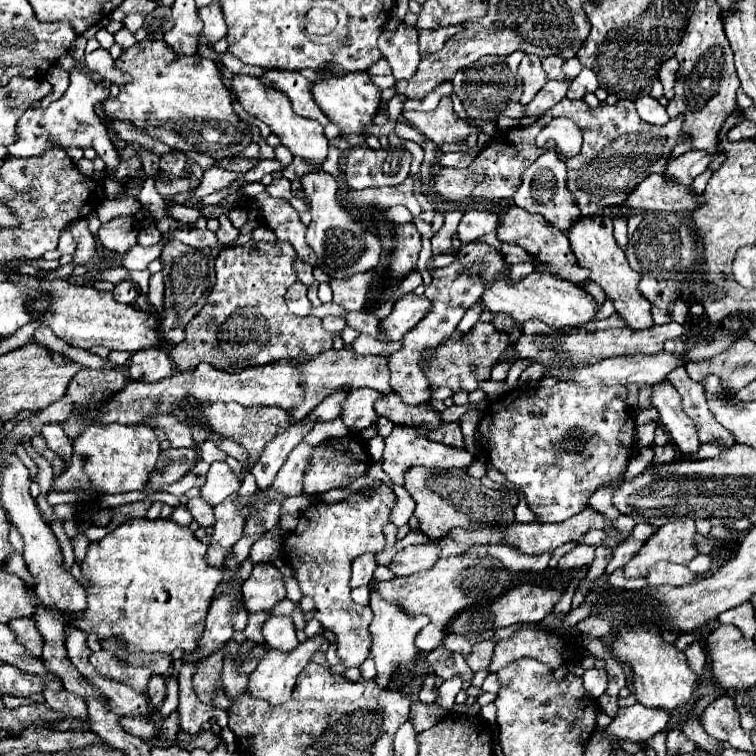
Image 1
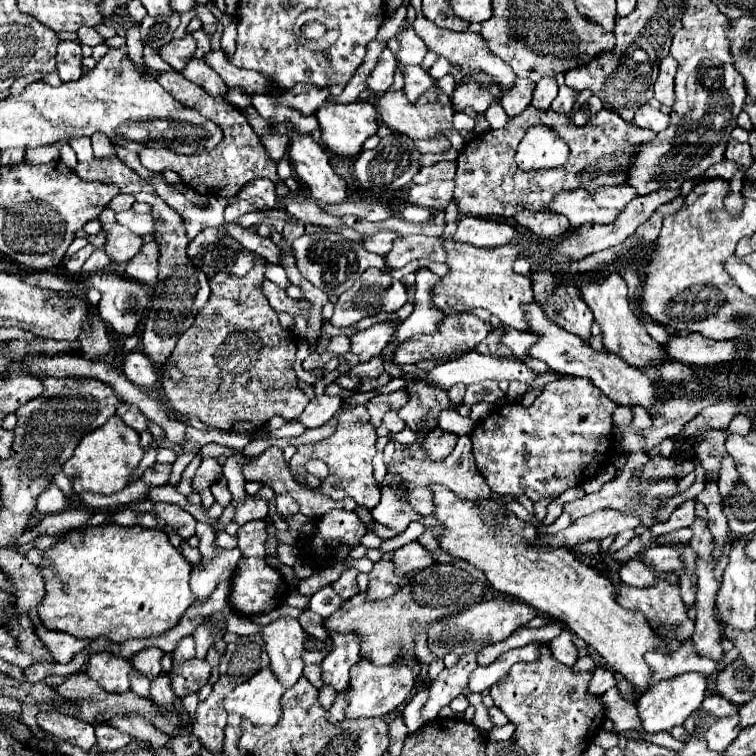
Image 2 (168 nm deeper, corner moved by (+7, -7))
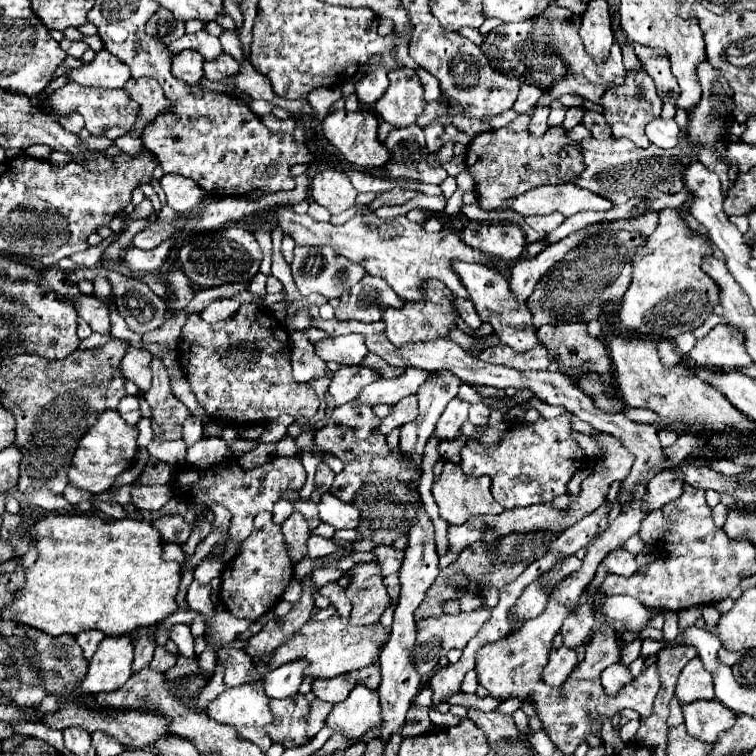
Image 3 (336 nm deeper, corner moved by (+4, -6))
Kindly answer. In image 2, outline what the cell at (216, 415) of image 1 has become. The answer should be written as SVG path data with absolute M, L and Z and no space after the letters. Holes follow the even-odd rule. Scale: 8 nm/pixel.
M256 256L252 270L242 278L228 276L222 272L210 278L210 300L198 310L194 324L180 336L172 356L166 360L160 372L160 394L156 394L156 398L166 398L168 406L180 416L194 416L206 426L224 432L232 432L250 424L254 432L256 428L268 424L272 416L296 418L306 408L310 398L298 386L298 376L294 372L298 344L290 332L284 332L278 322L278 314L270 308L266 296L260 290L260 284L266 280L266 264L266 258ZM170 366L176 366L184 374L182 380L174 380L166 374Z

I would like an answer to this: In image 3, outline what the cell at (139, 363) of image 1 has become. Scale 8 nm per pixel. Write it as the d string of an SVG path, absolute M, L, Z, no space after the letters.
M129 347L127 355L121 361L121 371L125 379L133 381L143 393L151 387L151 369L149 369L151 361L153 361L153 355L137 347Z

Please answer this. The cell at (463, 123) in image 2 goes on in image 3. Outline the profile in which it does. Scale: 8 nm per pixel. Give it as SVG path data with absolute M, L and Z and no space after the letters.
M431 123L423 129L425 133L425 143L427 143L427 149L429 151L435 151L437 149L437 137L441 137L445 131L443 131L443 125L437 125L437 123Z

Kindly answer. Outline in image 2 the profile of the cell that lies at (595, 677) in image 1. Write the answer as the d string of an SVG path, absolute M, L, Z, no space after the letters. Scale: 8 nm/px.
M596 666L592 670L592 678L588 682L588 694L596 694L596 696L602 696L608 688L616 686L616 680L614 680L614 672L610 668L602 668L602 666Z

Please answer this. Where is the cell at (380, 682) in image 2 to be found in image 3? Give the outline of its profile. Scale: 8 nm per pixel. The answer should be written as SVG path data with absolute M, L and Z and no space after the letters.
M357 685L343 703L333 705L331 713L325 719L325 723L331 725L335 733L341 733L349 743L359 741L361 735L379 721L379 693L371 691L365 685Z

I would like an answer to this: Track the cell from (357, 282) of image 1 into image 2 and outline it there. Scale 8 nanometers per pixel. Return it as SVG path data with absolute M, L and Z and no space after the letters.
M368 268L354 282L352 288L348 288L346 292L342 292L338 296L330 322L334 326L354 326L366 316L376 316L380 312L396 312L398 308L404 306L404 302L406 302L406 288L404 288L404 284L400 280L394 280L392 276L388 276L386 272L382 272L378 268Z

